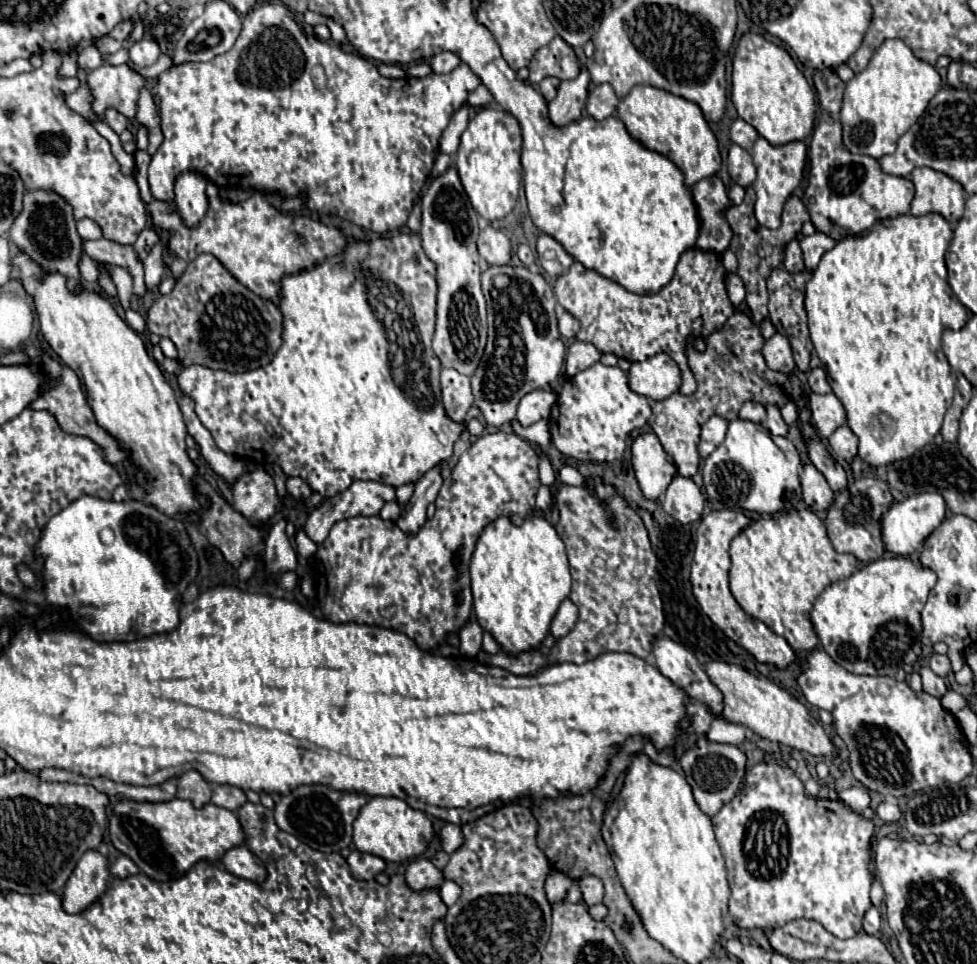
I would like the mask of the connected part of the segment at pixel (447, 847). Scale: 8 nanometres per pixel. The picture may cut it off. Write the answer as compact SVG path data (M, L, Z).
M445 823L439 831L439 843L443 847L445 853L453 853L461 843L463 843L463 835L461 835L461 827L453 825L453 823Z

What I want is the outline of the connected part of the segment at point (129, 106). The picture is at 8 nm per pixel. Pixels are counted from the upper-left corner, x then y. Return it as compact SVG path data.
M127 63L123 65L101 65L89 71L87 83L93 91L93 109L103 117L107 107L115 107L127 119L137 113L139 91L145 87L145 77L141 77Z

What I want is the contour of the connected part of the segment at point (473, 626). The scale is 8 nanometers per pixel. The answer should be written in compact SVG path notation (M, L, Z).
M467 623L459 633L461 655L467 659L475 659L477 653L481 651L481 637L483 637L483 629L477 623Z

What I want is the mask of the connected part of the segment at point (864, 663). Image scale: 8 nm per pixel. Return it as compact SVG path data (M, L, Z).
M887 557L857 569L849 579L829 585L817 599L813 609L815 633L821 639L825 653L855 675L889 675L909 661L911 665L921 655L921 609L925 607L929 591L935 587L935 573L905 557Z

